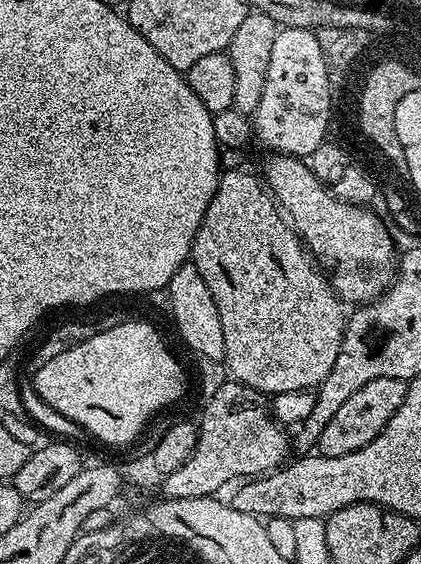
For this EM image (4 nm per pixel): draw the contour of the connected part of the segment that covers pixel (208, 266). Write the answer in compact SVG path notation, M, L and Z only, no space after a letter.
M225 171L192 243L190 262L202 274L202 282L206 282L206 290L210 290L210 298L218 306L218 318L222 318L227 375L257 394L319 389L342 346L346 327L342 301L296 235L297 229L280 211L259 175Z

